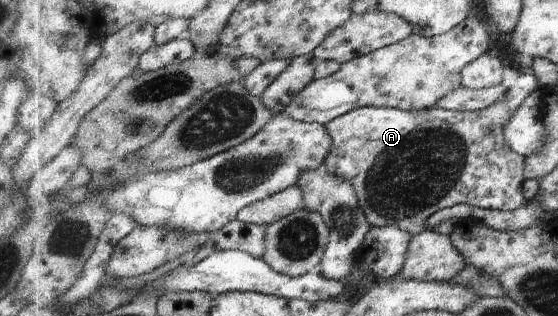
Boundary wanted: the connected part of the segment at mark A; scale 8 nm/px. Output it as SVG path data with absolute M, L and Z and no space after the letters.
M523 73L517 77L516 84L509 88L502 101L482 111L430 108L407 112L374 106L352 110L327 123L333 147L324 164L328 173L352 184L368 221L376 228L398 226L412 235L419 234L430 229L427 219L432 214L458 204L491 210L520 209L528 202L523 190L527 162L524 156L507 144L505 128L524 100L538 89L541 89L541 85L535 74Z

